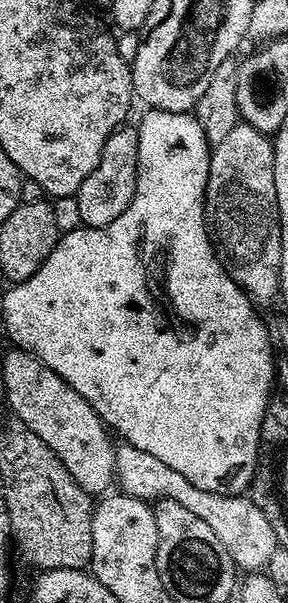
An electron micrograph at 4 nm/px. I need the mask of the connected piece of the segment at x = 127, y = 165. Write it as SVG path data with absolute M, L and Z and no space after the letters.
M121 125L102 145L102 157L98 157L98 165L86 181L76 190L80 221L86 227L105 227L110 221L118 221L122 213L134 198L134 189L138 181L138 130L135 126Z

